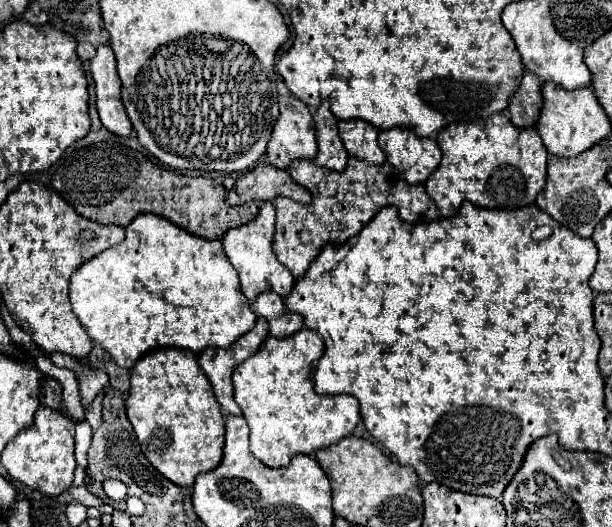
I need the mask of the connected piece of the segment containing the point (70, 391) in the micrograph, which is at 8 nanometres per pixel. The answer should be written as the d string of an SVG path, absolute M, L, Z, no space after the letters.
M29 350L29 354L39 360L37 364L39 364L39 368L41 368L43 372L47 372L47 376L51 376L51 378L55 378L55 380L61 382L61 386L63 386L63 410L65 410L75 422L85 420L85 410L83 410L81 404L79 404L81 396L79 396L79 390L77 390L75 376L73 376L67 368L57 368L57 366L55 366L47 356L43 356L41 352Z

